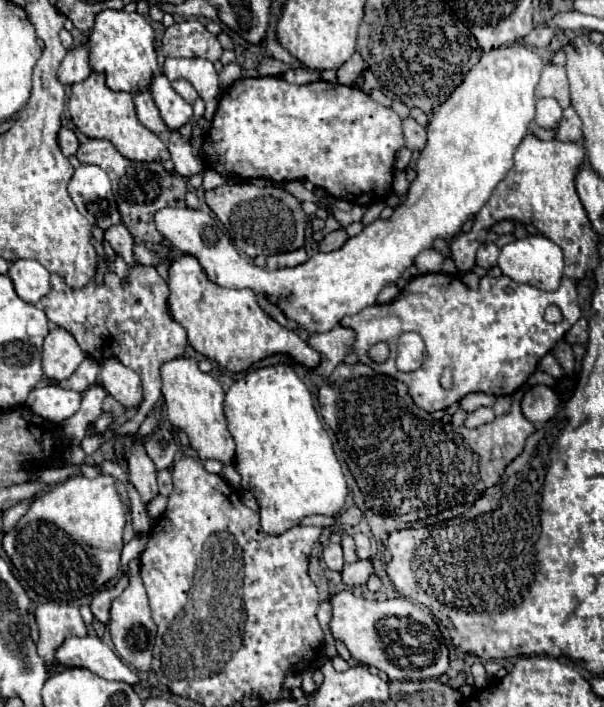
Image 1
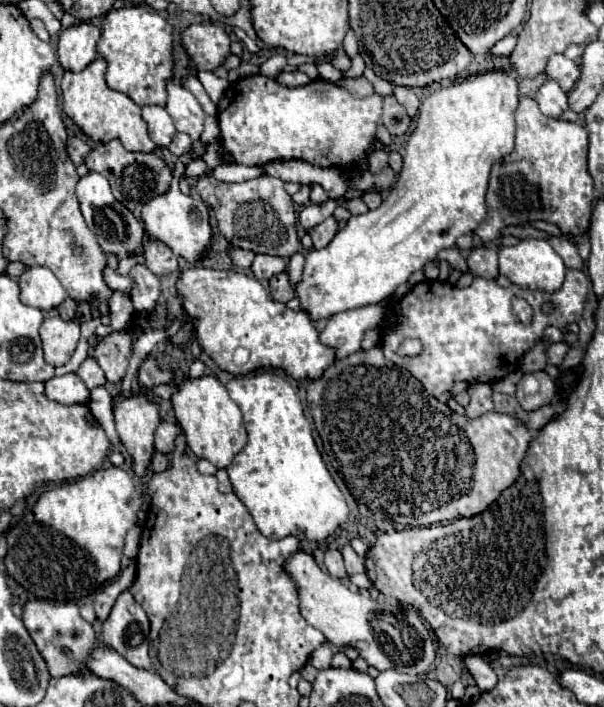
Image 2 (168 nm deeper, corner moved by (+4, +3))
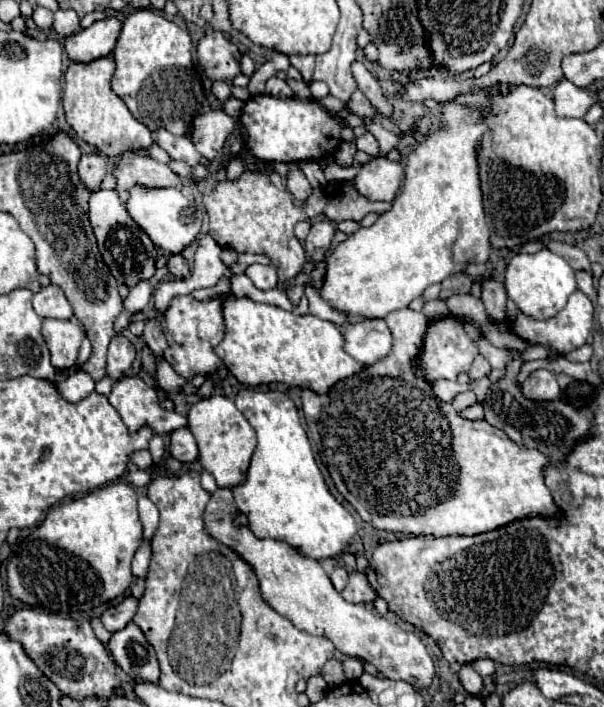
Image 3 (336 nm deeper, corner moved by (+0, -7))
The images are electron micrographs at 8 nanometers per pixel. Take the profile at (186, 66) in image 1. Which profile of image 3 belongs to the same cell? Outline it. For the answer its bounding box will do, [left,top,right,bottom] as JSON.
[213,81,231,105]

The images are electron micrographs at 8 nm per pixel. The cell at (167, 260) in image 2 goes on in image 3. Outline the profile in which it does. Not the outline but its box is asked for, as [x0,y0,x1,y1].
[167,255,189,279]

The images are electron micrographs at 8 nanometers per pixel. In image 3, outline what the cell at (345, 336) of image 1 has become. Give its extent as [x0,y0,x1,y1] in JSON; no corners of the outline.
[343,319,393,365]

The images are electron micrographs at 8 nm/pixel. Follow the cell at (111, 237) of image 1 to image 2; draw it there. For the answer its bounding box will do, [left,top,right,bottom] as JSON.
[129,265,159,315]

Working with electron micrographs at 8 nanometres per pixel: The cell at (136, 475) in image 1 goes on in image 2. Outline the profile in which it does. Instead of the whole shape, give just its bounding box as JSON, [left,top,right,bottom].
[113,391,161,475]

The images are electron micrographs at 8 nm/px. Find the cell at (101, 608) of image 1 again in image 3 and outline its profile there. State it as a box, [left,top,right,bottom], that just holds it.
[100,595,137,633]

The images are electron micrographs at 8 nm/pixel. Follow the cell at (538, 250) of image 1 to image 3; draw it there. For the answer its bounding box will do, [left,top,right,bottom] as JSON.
[505,249,577,319]

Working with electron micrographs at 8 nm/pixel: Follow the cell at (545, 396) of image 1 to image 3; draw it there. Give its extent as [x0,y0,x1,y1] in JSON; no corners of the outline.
[521,369,559,401]

